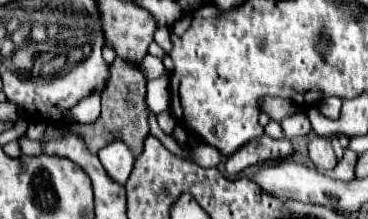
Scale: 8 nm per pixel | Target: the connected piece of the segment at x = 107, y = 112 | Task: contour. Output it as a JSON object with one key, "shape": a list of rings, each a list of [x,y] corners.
{"shape":[[[117,57],[111,65],[111,79],[101,95],[105,107],[103,107],[99,121],[91,123],[91,125],[79,125],[79,127],[75,125],[71,129],[75,129],[85,139],[85,145],[89,147],[91,153],[97,153],[101,147],[109,145],[111,141],[121,139],[137,157],[141,153],[141,147],[143,147],[147,135],[149,135],[149,121],[147,121],[149,105],[145,101],[145,95],[147,95],[147,79],[141,73],[139,65]]]}

